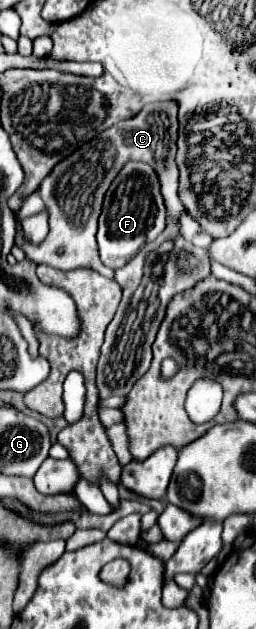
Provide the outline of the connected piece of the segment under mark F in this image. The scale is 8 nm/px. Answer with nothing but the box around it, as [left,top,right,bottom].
[99,162,165,266]

